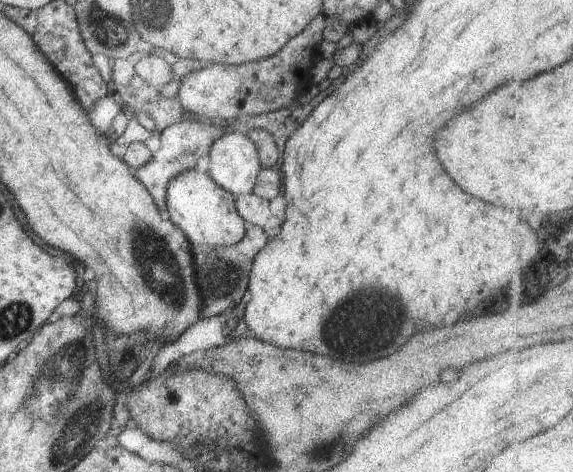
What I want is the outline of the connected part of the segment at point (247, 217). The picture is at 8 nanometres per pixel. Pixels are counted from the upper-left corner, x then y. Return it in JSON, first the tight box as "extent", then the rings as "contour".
{"extent":[235,192,280,230],"contour":[[[251,192],[235,196],[235,209],[246,226],[256,225],[267,230],[280,224],[280,220],[268,209],[268,201]]]}

